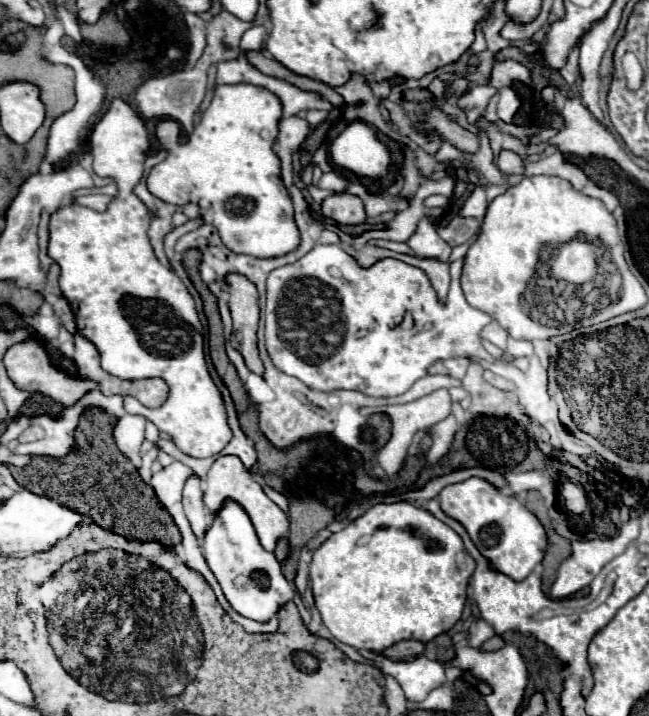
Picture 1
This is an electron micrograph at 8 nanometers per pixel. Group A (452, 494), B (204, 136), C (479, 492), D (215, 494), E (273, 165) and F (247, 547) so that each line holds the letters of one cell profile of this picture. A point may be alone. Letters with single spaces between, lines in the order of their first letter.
A C
B E
D
F

